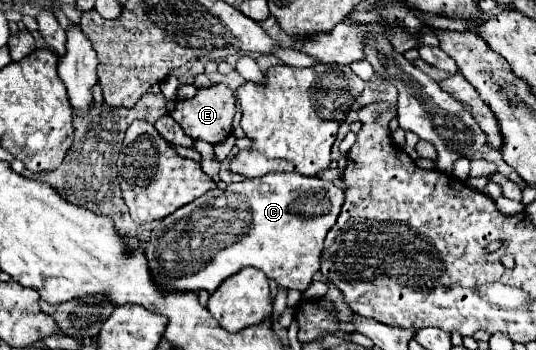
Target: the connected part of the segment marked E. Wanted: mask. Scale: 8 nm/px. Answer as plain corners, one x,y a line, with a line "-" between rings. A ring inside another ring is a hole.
215,84
215,86
207,86
207,88
199,88
197,94
193,98
187,100
177,100
175,102
175,110
169,112
169,116
185,130
187,136
191,136
193,140
203,140
209,144
219,144
223,142
227,136
231,136
233,128
233,116
237,110
237,96
233,90
229,90
227,84

